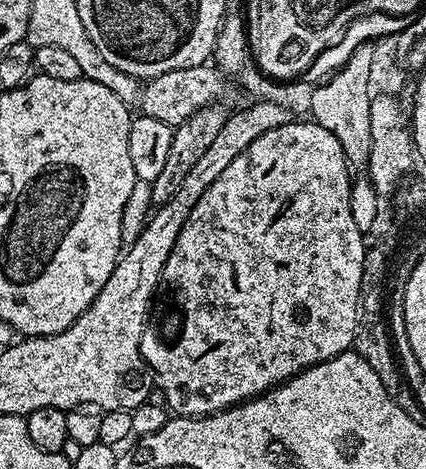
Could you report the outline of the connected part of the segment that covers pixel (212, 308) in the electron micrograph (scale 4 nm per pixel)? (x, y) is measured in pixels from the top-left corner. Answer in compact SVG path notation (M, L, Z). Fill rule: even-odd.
M292 119L287 125L265 131L265 135L261 135L261 139L253 139L253 143L249 143L249 147L245 147L245 151L241 155L237 155L237 159L233 159L233 163L229 163L229 167L225 167L225 171L221 171L217 183L213 183L213 187L209 187L209 191L205 191L205 195L201 195L197 207L193 207L193 215L189 215L189 219L185 219L185 227L181 227L181 235L177 235L177 243L173 243L173 251L169 251L169 259L163 268L163 279L157 290L157 300L153 305L153 320L148 324L141 339L143 358L147 360L147 367L151 370L154 384L157 386L158 392L159 389L163 392L164 398L162 397L162 400L172 414L196 419L209 417L223 409L230 409L232 405L250 401L251 398L259 396L260 393L266 393L268 389L283 384L290 377L296 377L303 369L333 359L338 353L348 352L354 346L355 330L359 328L359 292L361 291L361 275L363 274L367 245L365 240L363 241L364 230L359 229L357 223L353 223L353 211L349 211L349 195L351 194L353 180L353 173L350 173L350 171L352 172L345 151L341 147L341 143L337 143L337 135L333 135L333 131L321 127L316 121L310 119Z

